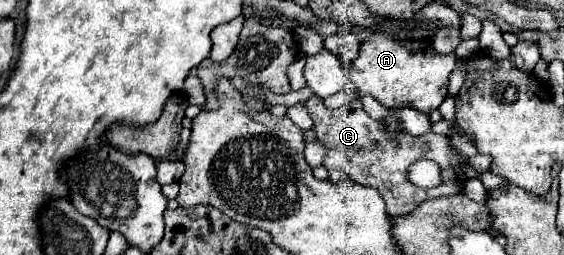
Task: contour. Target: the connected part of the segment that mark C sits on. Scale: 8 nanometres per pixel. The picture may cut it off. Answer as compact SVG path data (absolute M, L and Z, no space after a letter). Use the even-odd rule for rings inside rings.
M310 96L306 100L306 108L314 120L316 138L330 148L330 154L324 160L330 180L332 182L354 180L362 186L376 188L380 192L380 196L384 198L388 214L392 218L414 212L414 208L418 208L422 202L426 202L430 198L452 196L452 194L460 194L464 190L468 176L464 174L464 170L460 166L462 156L452 146L452 138L448 134L440 136L434 132L426 132L422 136L410 136L410 134L386 136L386 132L382 132L382 124L378 124L364 112L360 100L352 100L352 102L344 104L342 108L330 110L324 106L324 102L318 96ZM412 160L438 162L440 172L442 172L442 184L436 188L428 188L428 190L410 184L408 168L410 168L410 164L414 164Z

